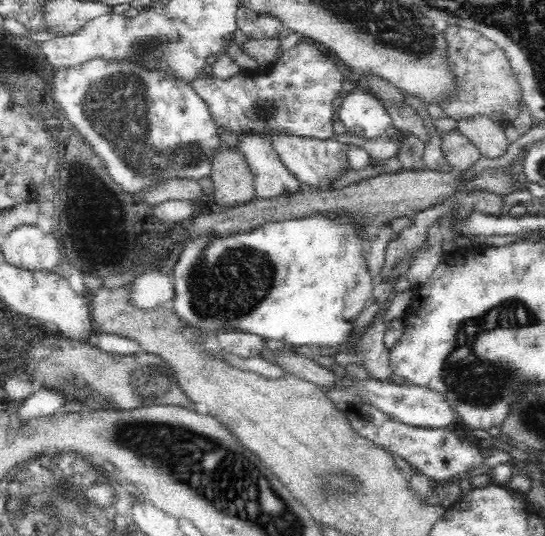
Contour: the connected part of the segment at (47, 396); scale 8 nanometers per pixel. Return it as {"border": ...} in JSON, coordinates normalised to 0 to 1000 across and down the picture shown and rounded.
{"border":[[[79,722],[64,724],[61,737],[35,759],[31,767],[31,784],[35,791],[57,791],[75,780],[97,776],[112,767],[123,743],[108,729],[94,729]]]}

